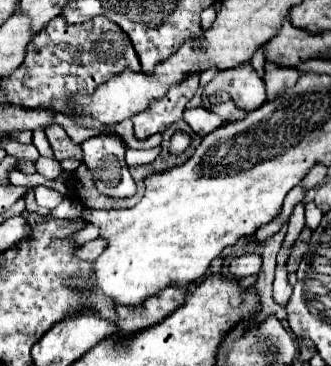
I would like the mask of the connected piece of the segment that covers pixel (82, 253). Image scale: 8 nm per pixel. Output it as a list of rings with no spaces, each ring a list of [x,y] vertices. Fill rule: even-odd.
[[[95,238],[95,240],[91,240],[91,242],[87,242],[87,244],[81,244],[79,248],[75,248],[73,254],[75,254],[77,258],[81,258],[81,260],[93,262],[93,260],[97,258],[97,254],[101,254],[101,250],[103,250],[105,246],[107,246],[107,244],[105,244],[103,238]]]

